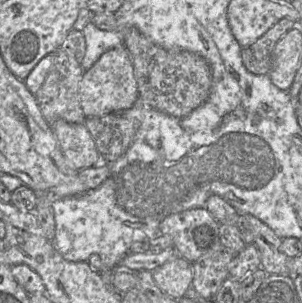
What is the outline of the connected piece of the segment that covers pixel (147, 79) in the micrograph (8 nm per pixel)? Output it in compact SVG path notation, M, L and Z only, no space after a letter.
M136 27L120 28L138 87L138 102L148 108L181 118L201 106L209 97L212 70L200 55L187 50L168 50L145 37Z

